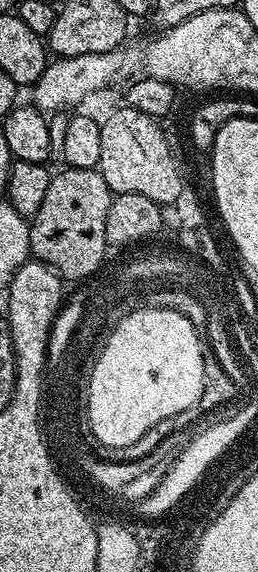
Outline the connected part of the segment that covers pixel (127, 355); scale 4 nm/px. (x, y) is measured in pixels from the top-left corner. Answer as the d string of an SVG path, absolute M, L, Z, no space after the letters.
M151 307L131 311L111 331L91 371L88 409L95 443L130 445L157 421L192 410L205 389L204 354L200 332L181 313Z

